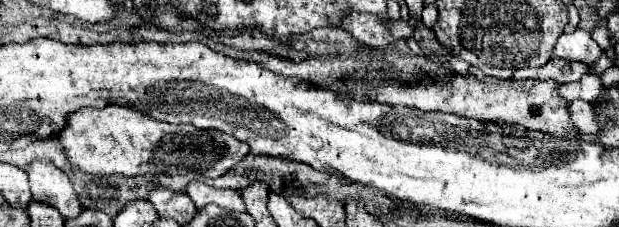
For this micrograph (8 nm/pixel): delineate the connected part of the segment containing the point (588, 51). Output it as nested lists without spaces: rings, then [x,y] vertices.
[[[574,29],[568,33],[562,33],[554,47],[554,57],[564,57],[570,61],[582,61],[582,63],[596,63],[602,57],[602,47],[592,39],[592,35],[584,29]]]

